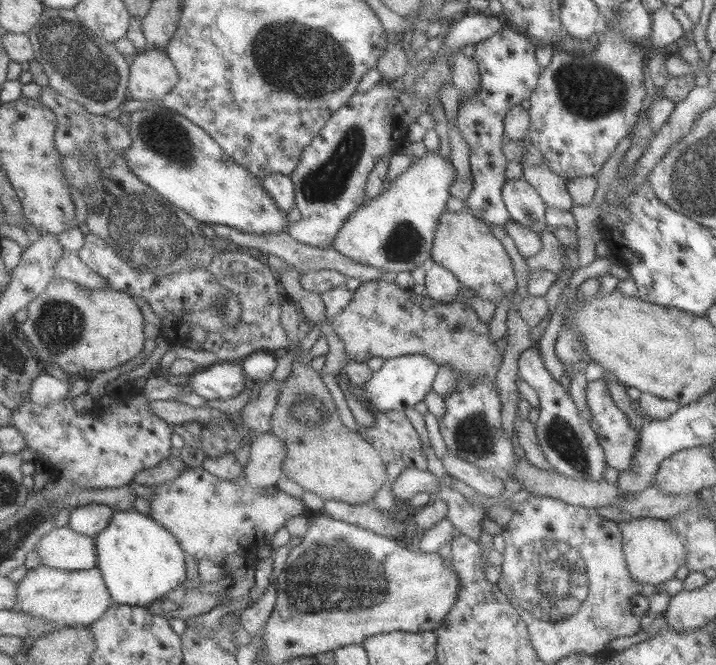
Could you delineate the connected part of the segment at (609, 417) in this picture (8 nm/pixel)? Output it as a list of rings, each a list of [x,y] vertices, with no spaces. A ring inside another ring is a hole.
[[[599,378],[586,382],[585,394],[586,403],[591,414],[591,421],[594,421],[598,426],[596,433],[599,444],[602,446],[606,466],[615,468],[615,470],[626,471],[632,463],[632,456],[638,441],[638,432],[628,425],[626,416],[619,408],[615,407],[608,388],[606,387],[606,380]]]

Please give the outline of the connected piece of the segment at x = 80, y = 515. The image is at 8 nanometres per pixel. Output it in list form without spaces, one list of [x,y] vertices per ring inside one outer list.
[[[91,503],[70,510],[67,525],[79,534],[95,538],[110,523],[116,511],[107,504]]]

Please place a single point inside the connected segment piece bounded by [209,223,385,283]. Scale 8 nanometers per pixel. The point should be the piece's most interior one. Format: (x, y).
(305, 258)

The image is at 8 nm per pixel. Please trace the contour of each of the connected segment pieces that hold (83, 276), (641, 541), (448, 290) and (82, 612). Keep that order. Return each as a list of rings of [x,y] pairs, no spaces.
[[[67,250],[64,257],[57,263],[57,267],[55,267],[56,278],[71,280],[77,285],[91,288],[93,291],[109,287],[109,282],[103,276],[94,272],[86,263],[83,263],[77,252]]]
[[[627,518],[618,522],[618,529],[628,575],[637,584],[656,585],[669,580],[687,556],[683,540],[668,527],[663,519]]]
[[[429,259],[425,265],[425,291],[426,297],[449,304],[457,298],[458,288],[461,288],[459,281],[453,277],[451,272],[443,268],[435,261]]]
[[[41,565],[30,569],[17,583],[17,588],[14,610],[44,618],[57,626],[90,626],[108,611],[114,601],[98,566],[89,570],[61,570]]]

